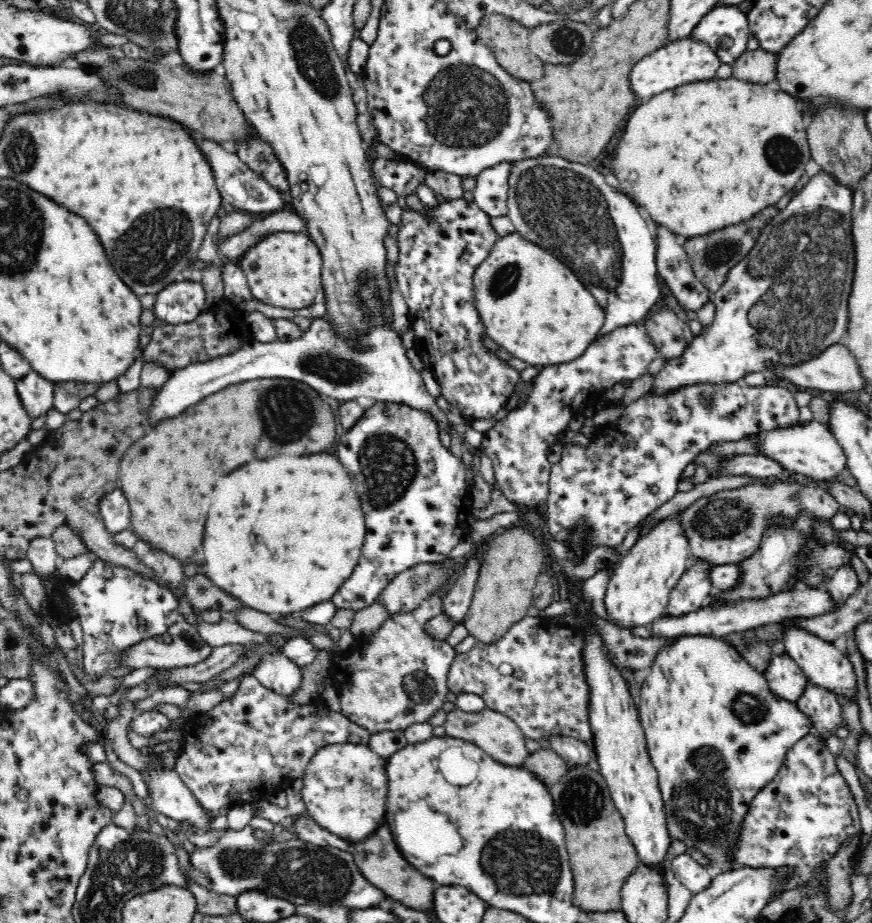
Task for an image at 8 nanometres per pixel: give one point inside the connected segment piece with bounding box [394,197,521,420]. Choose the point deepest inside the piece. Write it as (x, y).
(440, 247)

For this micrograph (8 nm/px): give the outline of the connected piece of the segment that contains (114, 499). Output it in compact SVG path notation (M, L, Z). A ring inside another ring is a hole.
M121 489L109 492L104 498L101 498L99 511L106 529L112 535L124 530L133 530L132 524L130 524L130 508L128 508L128 502Z

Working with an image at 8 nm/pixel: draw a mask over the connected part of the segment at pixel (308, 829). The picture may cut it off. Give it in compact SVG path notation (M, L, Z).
M308 815L295 822L294 828L304 842L320 847L334 847L342 851L351 851L352 842L332 834L329 830L317 825Z

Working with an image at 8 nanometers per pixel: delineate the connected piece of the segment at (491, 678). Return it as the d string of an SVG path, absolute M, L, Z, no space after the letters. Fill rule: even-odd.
M526 615L493 642L477 640L468 651L458 654L446 674L448 690L456 693L472 692L481 696L487 708L509 716L520 728L525 738L539 740L546 747L544 736L563 734L585 743L592 739L588 723L588 685L584 678L582 646L584 637L578 626L564 627L547 616Z

